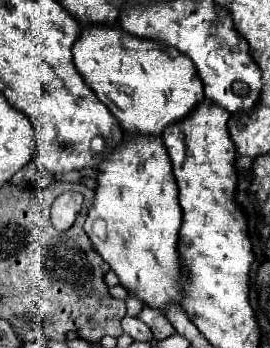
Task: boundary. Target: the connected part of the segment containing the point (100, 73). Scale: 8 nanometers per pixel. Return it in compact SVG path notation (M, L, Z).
M85 25L73 45L73 63L129 133L161 135L167 125L189 115L205 99L203 83L189 57L165 43L129 35L119 25Z

